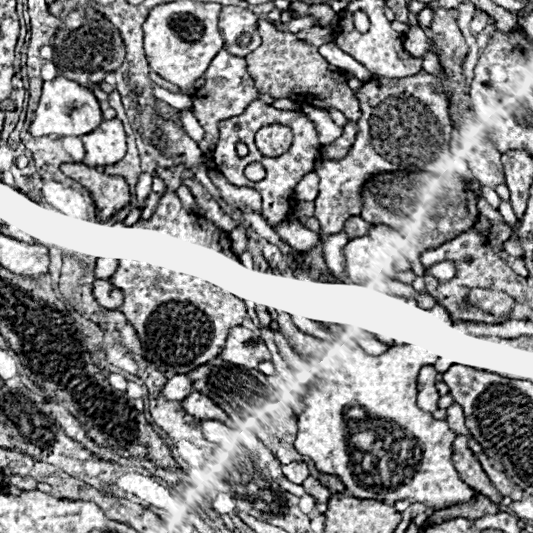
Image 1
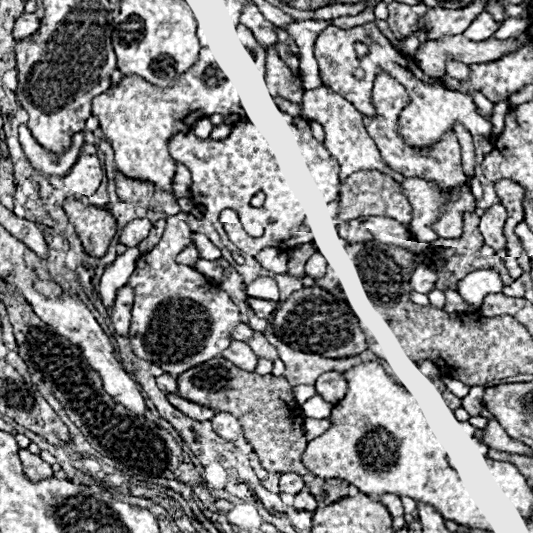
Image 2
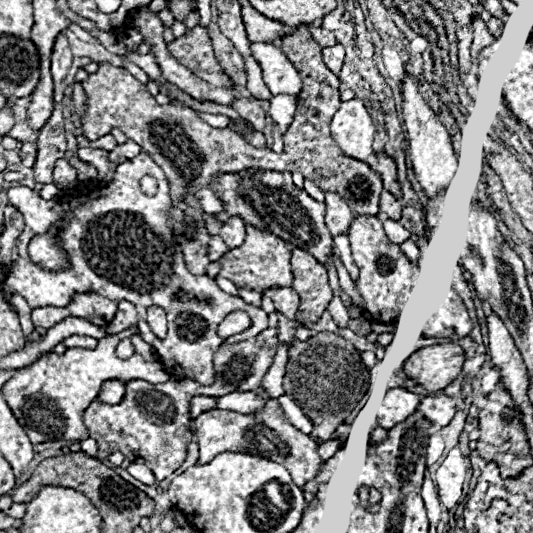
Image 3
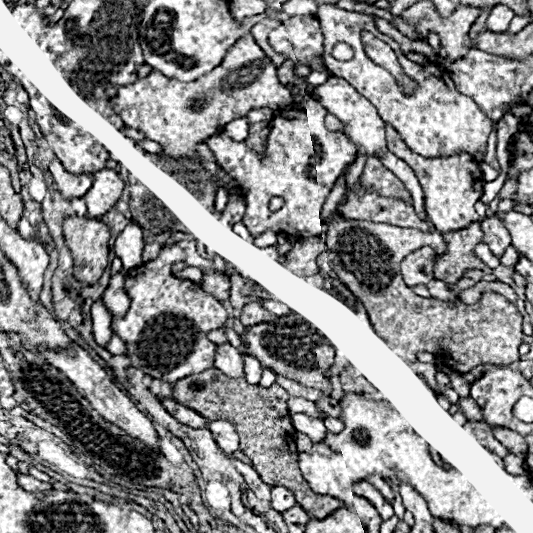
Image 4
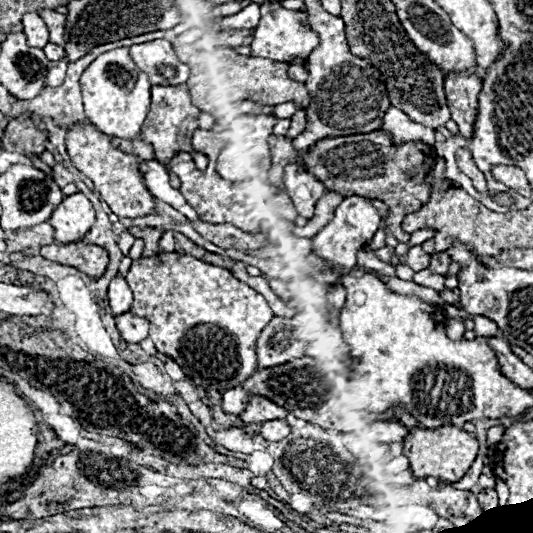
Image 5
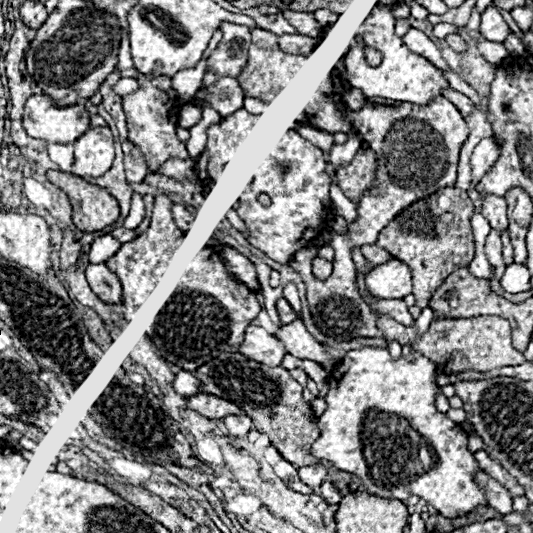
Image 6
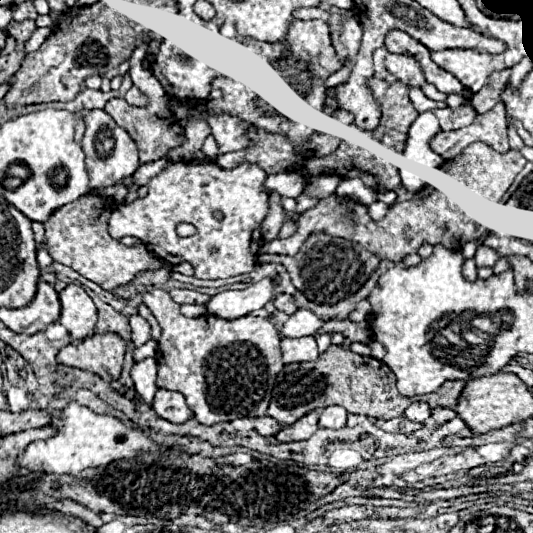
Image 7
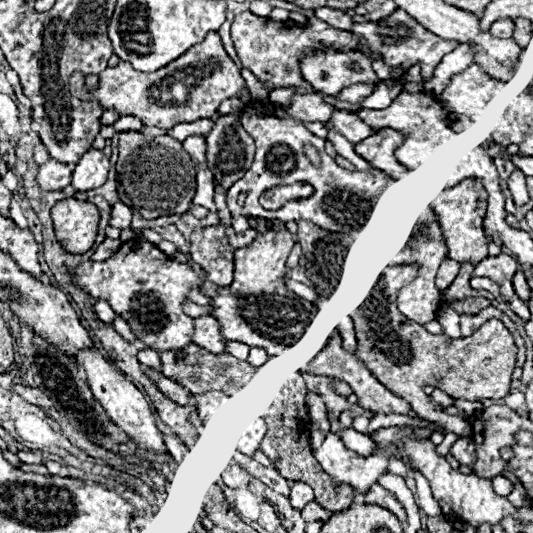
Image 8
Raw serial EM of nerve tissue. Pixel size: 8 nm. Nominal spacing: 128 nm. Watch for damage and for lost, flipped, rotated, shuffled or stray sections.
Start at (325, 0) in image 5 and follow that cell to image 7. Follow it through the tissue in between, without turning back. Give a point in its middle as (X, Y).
(309, 12)

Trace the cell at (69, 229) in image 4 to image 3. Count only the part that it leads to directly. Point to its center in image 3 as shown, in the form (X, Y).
(435, 365)

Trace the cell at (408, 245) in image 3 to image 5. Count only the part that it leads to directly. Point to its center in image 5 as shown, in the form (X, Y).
(120, 293)

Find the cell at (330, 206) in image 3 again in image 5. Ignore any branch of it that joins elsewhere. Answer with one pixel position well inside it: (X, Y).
(282, 341)

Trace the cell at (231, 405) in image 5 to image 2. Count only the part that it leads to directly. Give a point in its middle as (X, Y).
(168, 383)

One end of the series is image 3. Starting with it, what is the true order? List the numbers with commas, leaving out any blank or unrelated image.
3, 8, 4, 2, 7, 6, 1, 5

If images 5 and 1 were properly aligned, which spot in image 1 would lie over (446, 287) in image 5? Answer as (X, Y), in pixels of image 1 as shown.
(427, 363)

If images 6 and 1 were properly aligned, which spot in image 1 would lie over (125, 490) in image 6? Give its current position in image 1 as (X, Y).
(105, 507)

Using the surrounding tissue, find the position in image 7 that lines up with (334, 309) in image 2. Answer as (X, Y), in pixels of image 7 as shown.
(336, 257)

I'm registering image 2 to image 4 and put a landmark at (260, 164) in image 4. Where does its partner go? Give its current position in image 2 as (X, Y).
(223, 171)

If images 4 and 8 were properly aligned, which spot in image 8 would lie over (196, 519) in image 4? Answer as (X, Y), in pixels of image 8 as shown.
(214, 514)

